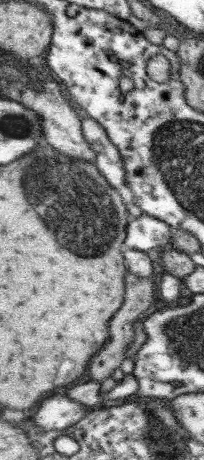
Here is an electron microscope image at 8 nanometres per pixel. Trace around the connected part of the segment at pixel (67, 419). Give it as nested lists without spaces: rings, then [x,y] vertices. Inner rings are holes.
[[[50,397],[40,405],[40,409],[33,417],[32,424],[37,430],[50,431],[50,429],[64,430],[77,424],[90,413],[89,405],[84,405],[68,397]]]

